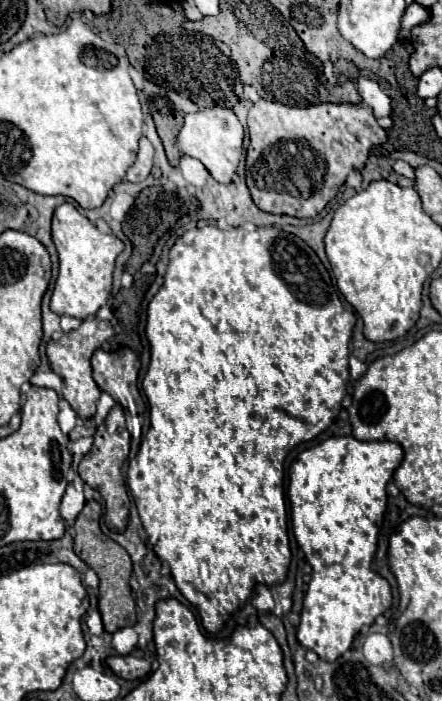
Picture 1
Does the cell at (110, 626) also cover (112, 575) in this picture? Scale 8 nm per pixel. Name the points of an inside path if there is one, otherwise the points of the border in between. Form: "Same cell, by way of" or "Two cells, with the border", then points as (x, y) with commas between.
Same cell, by way of (123, 602)

